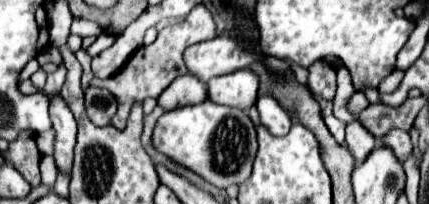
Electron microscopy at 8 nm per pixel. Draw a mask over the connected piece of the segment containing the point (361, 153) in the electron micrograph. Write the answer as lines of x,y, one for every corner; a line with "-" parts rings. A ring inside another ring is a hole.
355,120
351,124
347,124
347,138
345,138
345,146
349,148
349,152
353,154
355,162
361,164
367,160
367,156
375,150
377,140
373,140
373,136

